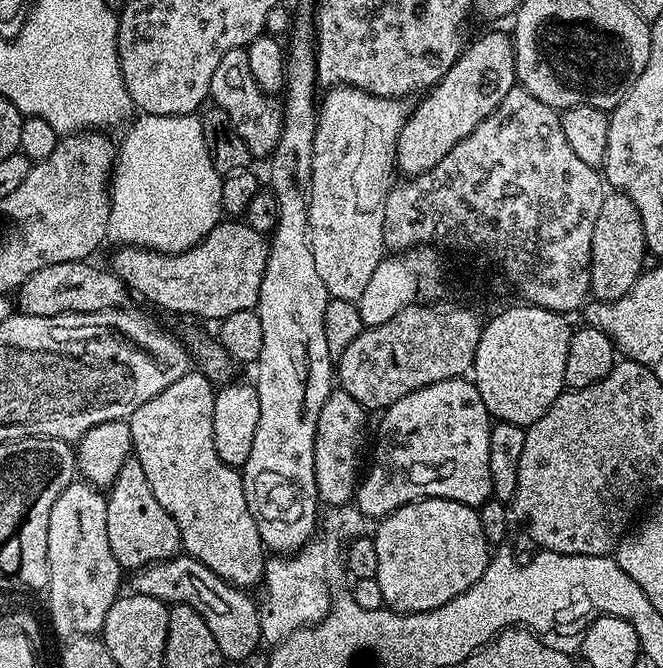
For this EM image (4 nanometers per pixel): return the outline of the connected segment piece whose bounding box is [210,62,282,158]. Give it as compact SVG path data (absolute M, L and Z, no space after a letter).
M225 62L214 70L214 78L210 78L210 100L215 107L221 108L232 120L234 130L242 142L253 154L253 157L271 157L280 137L280 121L282 112L271 104L266 93L254 82L247 63L231 64Z

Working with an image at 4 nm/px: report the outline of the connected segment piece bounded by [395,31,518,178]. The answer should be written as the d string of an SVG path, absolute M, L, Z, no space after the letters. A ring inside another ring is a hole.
M507 31L488 32L473 44L471 41L447 74L427 89L425 100L413 107L397 140L395 167L408 178L431 172L454 146L461 144L484 119L494 114L502 98L517 84L516 55Z

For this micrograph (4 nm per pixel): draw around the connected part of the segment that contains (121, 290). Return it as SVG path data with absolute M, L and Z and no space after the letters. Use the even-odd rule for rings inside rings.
M75 260L58 262L58 266L46 266L30 278L26 278L18 289L18 308L26 316L65 316L68 312L101 312L107 308L119 308L130 296L129 289L112 271L95 268L92 262Z

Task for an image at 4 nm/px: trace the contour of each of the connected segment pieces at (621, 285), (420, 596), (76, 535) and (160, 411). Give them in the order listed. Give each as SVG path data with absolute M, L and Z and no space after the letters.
M609 191L602 202L602 210L598 210L598 222L594 222L592 265L589 272L591 295L600 302L611 302L625 296L636 285L636 279L645 267L644 256L646 245L642 218L634 202L630 202L630 198L623 192Z
M430 496L427 500L412 500L377 524L376 580L385 605L394 612L434 610L470 590L488 565L490 545L482 534L480 513L468 504Z
M76 478L54 502L50 510L48 527L48 616L52 619L52 628L63 638L74 636L96 636L106 622L106 610L121 595L120 575L122 569L110 550L110 538L106 534L106 506L108 501L99 487Z
M199 370L185 372L178 382L166 386L162 394L154 394L150 402L142 402L142 406L134 410L127 421L132 435L131 451L138 462L142 462L142 471L146 473L146 482L150 482L150 490L154 490L154 498L158 498L158 506L165 508L170 518L174 518L180 531L183 551L202 562L228 584L252 590L255 584L257 587L263 581L266 549L260 540L258 526L246 506L243 475L222 462L222 458L218 458L218 450L214 450L216 393L213 381L205 378Z

